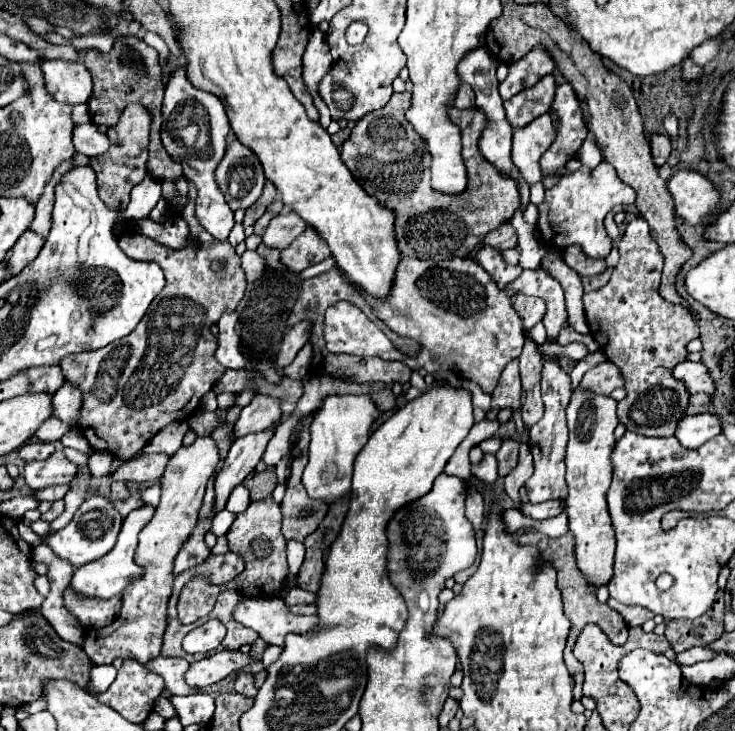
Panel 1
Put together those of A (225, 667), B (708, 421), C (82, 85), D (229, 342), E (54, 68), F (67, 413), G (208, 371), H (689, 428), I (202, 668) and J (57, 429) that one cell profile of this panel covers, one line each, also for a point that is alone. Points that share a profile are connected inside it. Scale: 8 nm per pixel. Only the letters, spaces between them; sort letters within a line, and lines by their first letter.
A I
B H
C E
D
F
G
J

